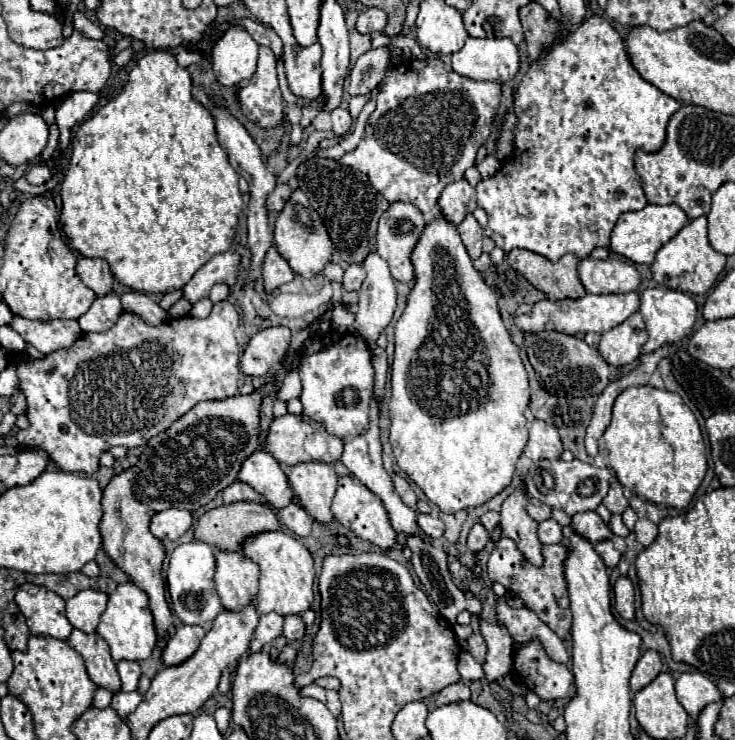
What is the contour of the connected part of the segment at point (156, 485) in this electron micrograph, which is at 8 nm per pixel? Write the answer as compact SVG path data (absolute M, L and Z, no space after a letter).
M265 384L249 396L237 394L225 400L199 402L185 416L173 422L165 432L153 436L139 456L139 462L113 476L103 490L103 518L99 532L103 550L123 570L135 586L149 596L149 610L155 620L159 640L173 628L173 614L165 600L161 564L165 550L159 538L149 532L153 514L167 508L197 510L211 502L219 490L237 480L243 460L259 446L259 404L267 394L275 394L273 384Z

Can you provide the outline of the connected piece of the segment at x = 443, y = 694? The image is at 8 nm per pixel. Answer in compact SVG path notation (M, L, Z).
M455 682L455 684L449 684L447 688L443 688L437 698L435 698L435 704L437 706L445 706L445 704L451 704L451 702L461 702L461 700L469 700L471 692L469 692L469 686L465 682Z

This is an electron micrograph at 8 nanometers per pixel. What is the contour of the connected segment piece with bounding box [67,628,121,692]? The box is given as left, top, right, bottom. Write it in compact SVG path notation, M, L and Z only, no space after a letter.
M75 628L67 638L67 644L85 658L87 674L97 686L109 688L111 692L121 690L121 680L117 674L117 666L111 660L109 644L97 632L87 634Z

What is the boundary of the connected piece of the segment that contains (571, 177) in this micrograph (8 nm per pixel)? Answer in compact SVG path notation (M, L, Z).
M591 16L587 20L583 20L583 24L575 30L569 32L569 36L557 44L543 60L533 62L529 72L525 74L525 78L521 80L519 88L515 90L515 100L513 100L513 112L519 118L517 124L517 134L515 134L515 150L513 154L501 162L501 168L497 170L495 176L481 180L475 190L477 190L477 204L479 208L483 208L489 216L489 224L485 228L485 236L493 238L495 246L499 246L501 250L509 252L513 248L527 248L531 252L537 252L549 260L559 260L563 254L571 252L577 258L587 258L591 254L593 248L609 246L609 234L617 222L617 218L629 210L643 210L647 206L645 194L643 194L643 186L641 186L641 178L635 170L635 150L643 148L645 152L657 152L663 142L665 142L665 126L669 122L669 118L681 108L681 102L677 102L675 98L667 96L665 92L661 92L659 88L655 88L653 84L649 84L647 80L641 78L641 74L635 70L635 66L629 60L627 54L627 46L625 40L619 36L619 32L603 18L603 16Z

